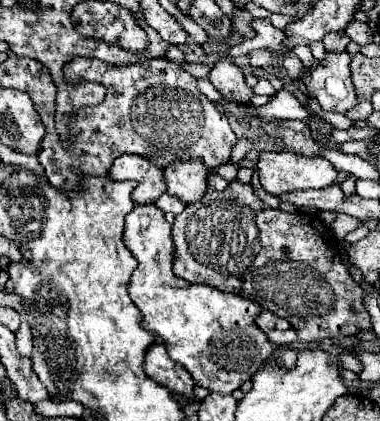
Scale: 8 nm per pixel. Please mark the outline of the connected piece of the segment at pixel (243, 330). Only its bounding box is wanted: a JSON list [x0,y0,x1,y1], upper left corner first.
[123,204,273,394]

